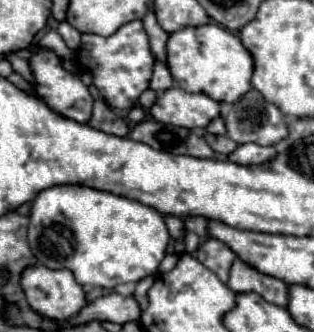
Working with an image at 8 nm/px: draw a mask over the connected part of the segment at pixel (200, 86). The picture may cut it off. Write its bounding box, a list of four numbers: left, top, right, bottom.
[167,24,255,104]

